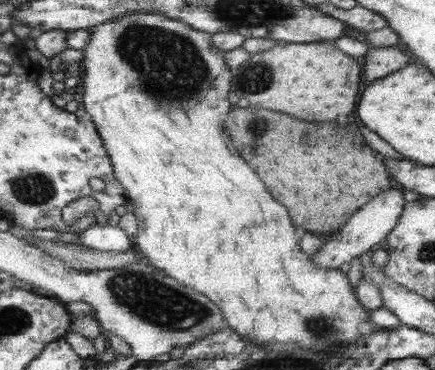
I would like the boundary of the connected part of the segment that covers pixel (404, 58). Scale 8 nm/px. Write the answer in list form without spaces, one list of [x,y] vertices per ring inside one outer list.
[[[388,46],[371,49],[364,56],[363,61],[366,79],[376,81],[404,69],[411,62],[411,58],[396,46]]]

